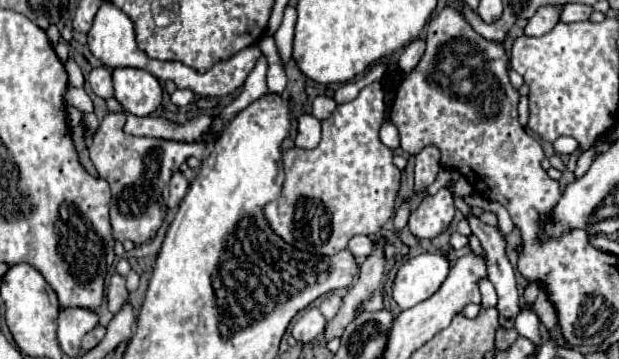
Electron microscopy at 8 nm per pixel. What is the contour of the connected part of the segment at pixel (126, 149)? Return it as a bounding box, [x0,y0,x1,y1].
[89,112,209,244]

